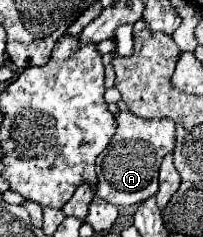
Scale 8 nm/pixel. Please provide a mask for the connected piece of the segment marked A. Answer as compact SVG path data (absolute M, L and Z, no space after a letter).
M130 112L116 114L116 134L110 146L96 158L98 190L96 196L116 204L132 206L158 192L158 168L162 158L174 150L174 122L164 120L144 120Z

